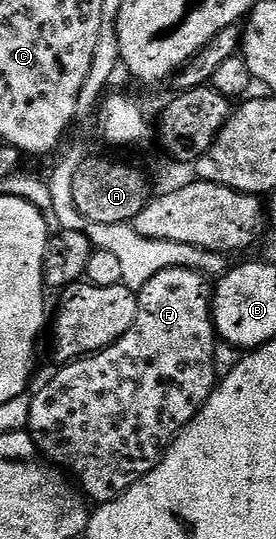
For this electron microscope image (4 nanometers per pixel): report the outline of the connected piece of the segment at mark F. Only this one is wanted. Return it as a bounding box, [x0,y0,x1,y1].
[28,269,220,505]

